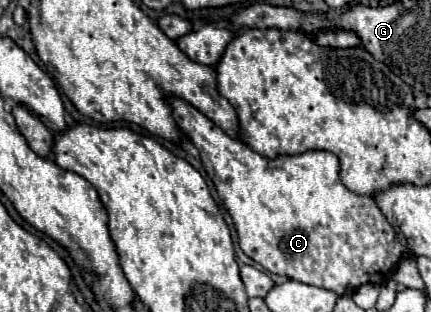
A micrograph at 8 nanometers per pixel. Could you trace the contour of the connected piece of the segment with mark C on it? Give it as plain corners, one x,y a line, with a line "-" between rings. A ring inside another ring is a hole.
168,96
168,102
172,106
174,122
198,148
204,170
212,178
224,208
234,220
242,252
264,270
288,276
296,282
332,290
338,296
350,296
362,284
380,284
392,276
406,248
398,242
394,228
378,210
376,202
370,196
352,194
352,190
340,182
340,162
332,152
308,150
294,156
280,154
278,158
266,158
242,140
228,136
186,100

